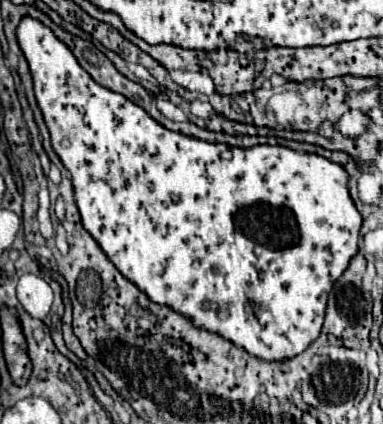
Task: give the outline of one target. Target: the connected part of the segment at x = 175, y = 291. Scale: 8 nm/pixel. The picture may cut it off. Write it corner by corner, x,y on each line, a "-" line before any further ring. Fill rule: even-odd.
22,18
18,30
16,30
18,44
28,60
32,78
34,78
34,94
38,100
38,106
44,114
44,122
52,136
52,146
66,170
70,172
72,186
74,186
74,198
82,216
84,228
90,232
90,236
98,242
98,246
104,250
104,254
110,258
110,262
126,276
132,284
142,288
154,304
162,304
168,308
174,308
174,312
182,312
188,320
194,320
198,328
206,328
208,332
214,332
232,344
238,344
252,356
258,356
266,362
282,362
288,358
298,356
298,352
304,352
318,336
324,324
324,310
328,294
334,286
334,280
342,276
342,272
348,268
350,260
358,254
358,240
360,240
360,226
362,218
350,198
348,192
348,174
342,166
320,158
316,154
298,154
284,146
254,146
248,150
242,148
228,148
224,144
208,144
202,140
192,140
188,136
178,136
176,132
170,132
162,128
156,120
152,120
140,106
130,102
126,96
116,94
92,80
92,76
78,64
74,54
68,50
66,44
62,44
50,28
46,28
42,22
32,18
-
204,300
218,302
218,310
202,310

